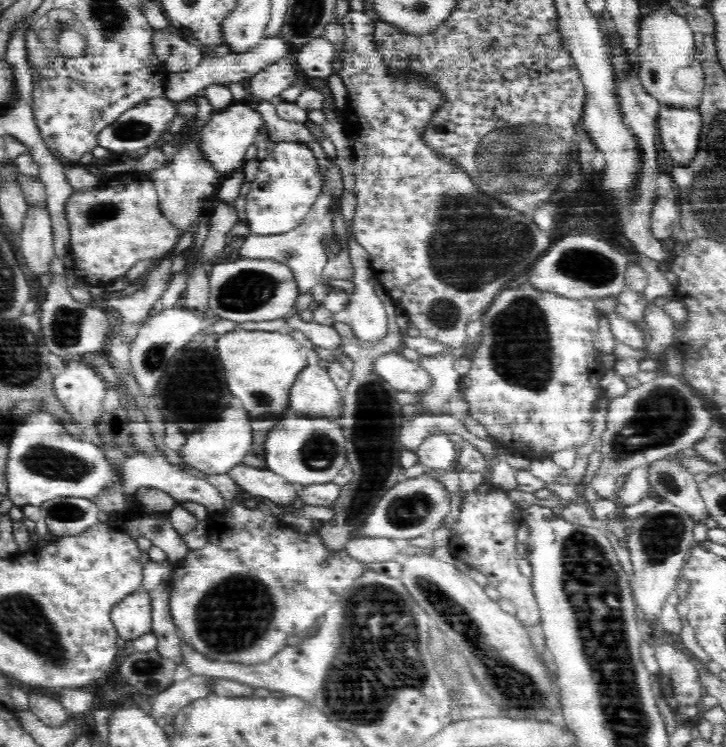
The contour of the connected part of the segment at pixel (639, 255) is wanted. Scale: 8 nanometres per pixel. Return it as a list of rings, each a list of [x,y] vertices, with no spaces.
[[[636,250],[634,259],[646,271],[646,286],[642,294],[648,303],[652,303],[655,298],[666,297],[668,300],[673,298],[673,286],[664,276],[664,272],[658,268],[658,263],[646,256],[643,252]]]

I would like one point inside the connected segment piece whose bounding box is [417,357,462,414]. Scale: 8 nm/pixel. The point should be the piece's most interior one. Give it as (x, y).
(446, 380)

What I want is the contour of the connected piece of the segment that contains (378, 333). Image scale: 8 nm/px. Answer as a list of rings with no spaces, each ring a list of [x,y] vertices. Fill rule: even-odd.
[[[352,236],[348,237],[348,248],[349,257],[354,268],[352,281],[355,284],[355,288],[351,294],[349,303],[342,310],[333,313],[333,320],[348,324],[358,341],[364,341],[366,343],[380,342],[388,334],[388,327],[386,327],[388,319],[386,318],[384,305],[370,282],[374,276],[372,266],[370,266],[369,262],[369,254]]]

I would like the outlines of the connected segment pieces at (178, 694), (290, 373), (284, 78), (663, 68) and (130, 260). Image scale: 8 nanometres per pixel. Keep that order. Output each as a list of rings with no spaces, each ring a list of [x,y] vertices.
[[[193,675],[182,682],[173,682],[152,698],[151,711],[170,719],[180,708],[212,693],[213,683],[214,678],[203,675]]]
[[[234,330],[219,335],[219,356],[225,368],[227,390],[240,400],[251,420],[278,418],[290,406],[290,392],[298,372],[311,360],[311,351],[286,331]]]
[[[278,60],[264,64],[250,79],[248,90],[249,106],[256,108],[256,98],[267,98],[279,95],[284,89],[291,86],[297,78],[297,71],[287,60]]]
[[[657,10],[640,23],[639,80],[662,107],[698,111],[705,87],[704,73],[695,58],[695,40],[686,19],[671,10]]]
[[[152,179],[84,192],[73,189],[64,204],[64,217],[70,231],[72,268],[76,278],[82,284],[100,288],[122,278],[140,260],[164,257],[181,237],[180,230],[162,212]]]

